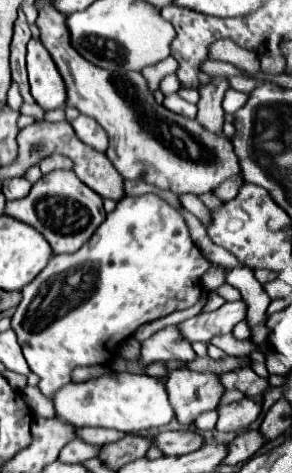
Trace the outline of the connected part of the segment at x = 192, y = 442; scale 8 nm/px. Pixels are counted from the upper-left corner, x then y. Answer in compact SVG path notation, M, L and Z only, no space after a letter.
M178 430L178 432L158 432L154 436L154 444L166 454L166 456L184 456L188 452L194 452L206 444L204 436L192 430Z

